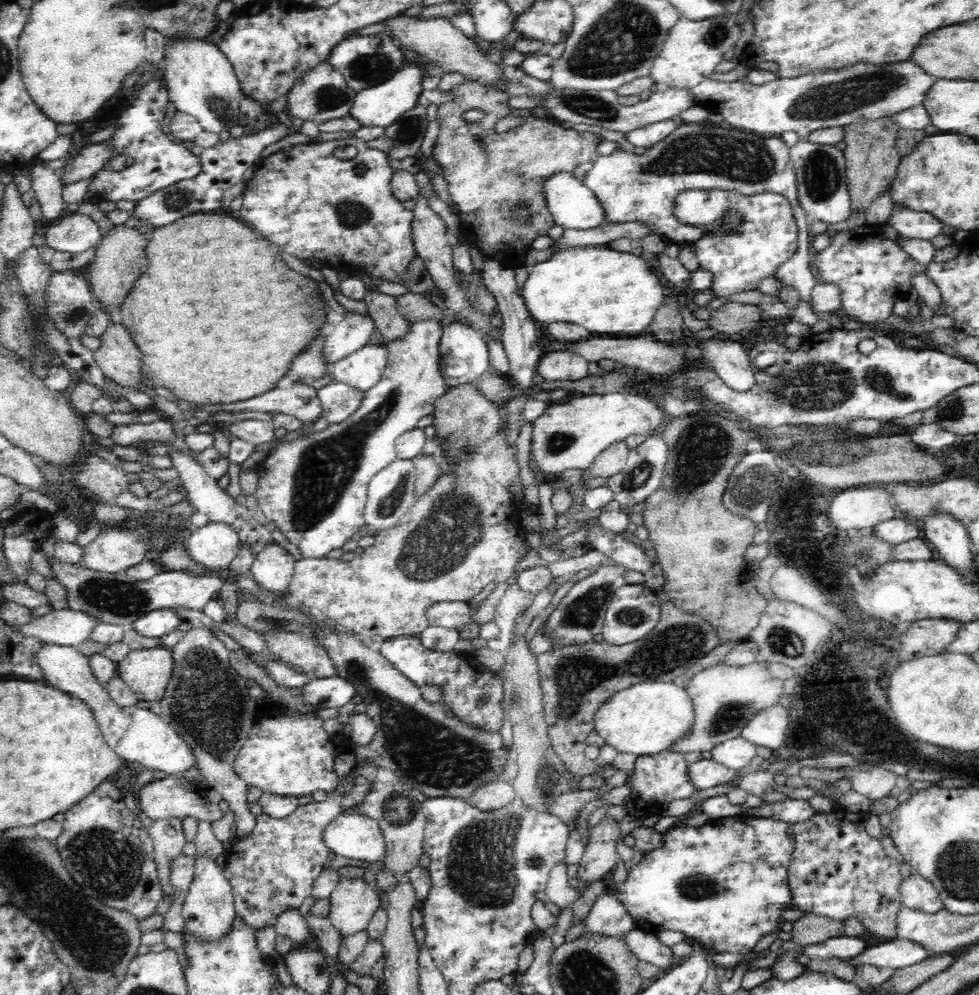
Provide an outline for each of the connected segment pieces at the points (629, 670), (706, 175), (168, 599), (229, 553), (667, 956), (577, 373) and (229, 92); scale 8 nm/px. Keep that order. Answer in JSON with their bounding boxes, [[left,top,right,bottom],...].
[[537,591,717,780],[583,124,817,304],[49,559,224,629],[186,522,241,568],[620,928,675,970],[537,350,591,383],[161,35,245,132]]

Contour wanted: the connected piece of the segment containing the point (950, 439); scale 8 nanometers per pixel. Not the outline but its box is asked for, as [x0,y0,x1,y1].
[910,423,960,454]

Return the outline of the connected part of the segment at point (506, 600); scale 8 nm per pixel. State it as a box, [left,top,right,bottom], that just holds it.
[487,579,535,654]

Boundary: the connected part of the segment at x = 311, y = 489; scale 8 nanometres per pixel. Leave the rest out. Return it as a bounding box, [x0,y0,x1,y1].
[253,320,449,559]

